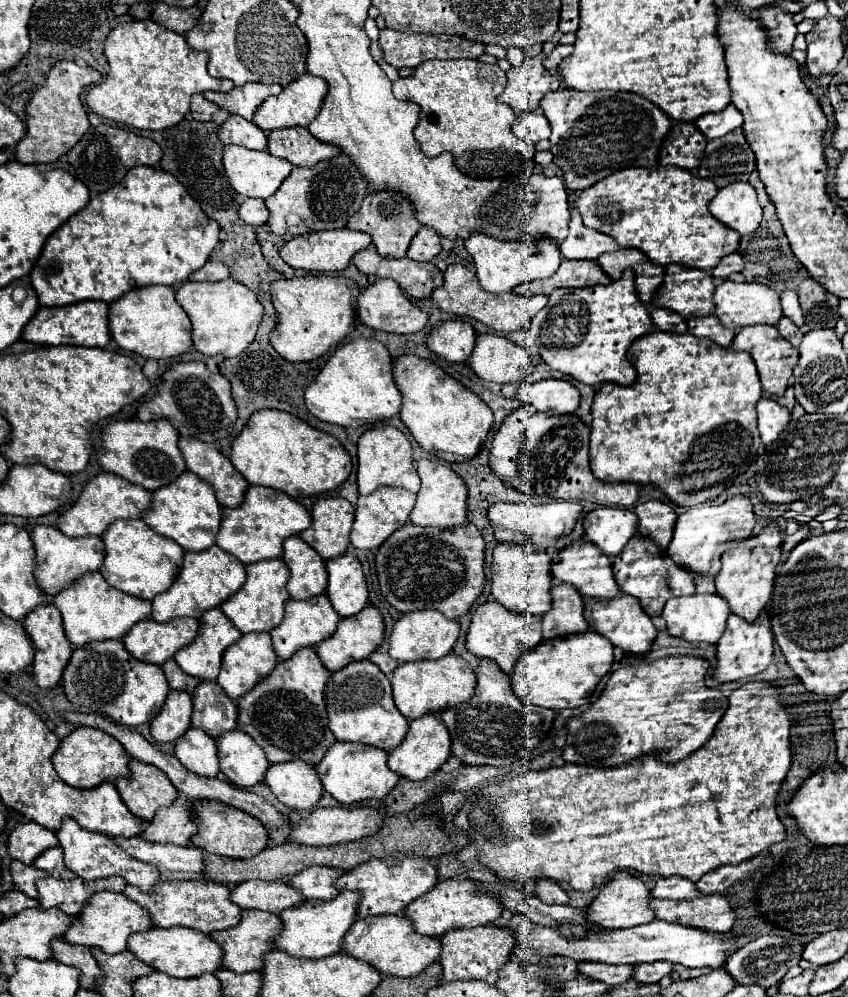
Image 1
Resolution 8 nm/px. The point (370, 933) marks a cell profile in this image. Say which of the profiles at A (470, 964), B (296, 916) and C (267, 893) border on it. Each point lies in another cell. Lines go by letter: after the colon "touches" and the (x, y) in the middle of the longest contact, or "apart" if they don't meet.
A: touches (440, 949)
B: touches (346, 933)
C: apart

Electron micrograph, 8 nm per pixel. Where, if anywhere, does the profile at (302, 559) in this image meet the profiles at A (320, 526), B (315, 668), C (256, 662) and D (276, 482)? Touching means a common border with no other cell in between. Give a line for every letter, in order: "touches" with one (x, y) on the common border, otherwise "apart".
A: touches (311, 547)
B: apart
C: apart
D: apart

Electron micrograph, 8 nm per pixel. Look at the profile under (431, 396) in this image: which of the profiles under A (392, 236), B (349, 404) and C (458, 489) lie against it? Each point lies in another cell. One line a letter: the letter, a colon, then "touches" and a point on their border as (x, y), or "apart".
A: apart
B: touches (397, 387)
C: touches (441, 460)

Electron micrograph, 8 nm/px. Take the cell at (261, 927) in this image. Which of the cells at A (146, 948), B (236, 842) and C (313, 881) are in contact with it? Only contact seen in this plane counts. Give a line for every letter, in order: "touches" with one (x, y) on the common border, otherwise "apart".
A: touches (221, 948)
B: apart
C: apart

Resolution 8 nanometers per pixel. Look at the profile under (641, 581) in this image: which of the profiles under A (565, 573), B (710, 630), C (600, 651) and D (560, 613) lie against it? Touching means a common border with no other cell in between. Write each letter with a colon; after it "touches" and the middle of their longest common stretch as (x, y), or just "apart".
A: touches (618, 587)
B: touches (674, 597)
C: apart
D: apart

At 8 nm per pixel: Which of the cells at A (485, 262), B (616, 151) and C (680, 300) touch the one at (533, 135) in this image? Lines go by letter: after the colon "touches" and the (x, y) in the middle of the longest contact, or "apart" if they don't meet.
A: apart
B: touches (547, 121)
C: apart

